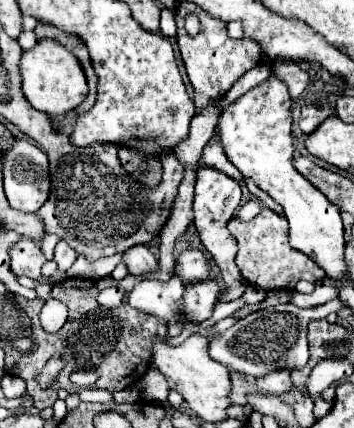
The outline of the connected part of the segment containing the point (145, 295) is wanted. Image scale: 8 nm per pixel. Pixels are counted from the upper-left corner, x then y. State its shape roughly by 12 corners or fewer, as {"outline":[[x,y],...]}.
{"outline":[[139,278],[127,302],[131,308],[177,322],[181,332],[213,342],[211,320],[195,322],[181,310],[183,282]]}

